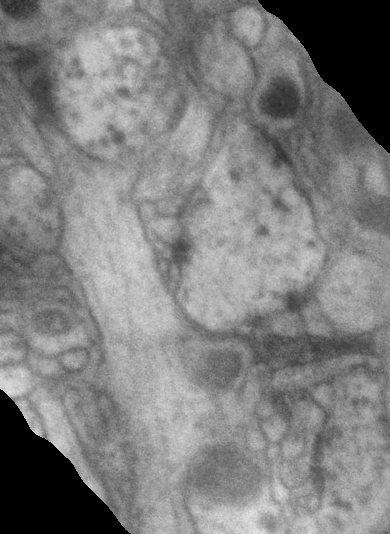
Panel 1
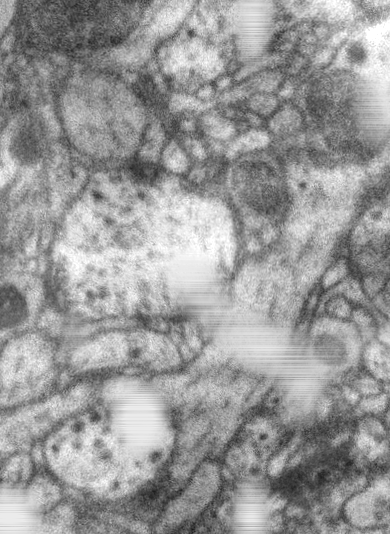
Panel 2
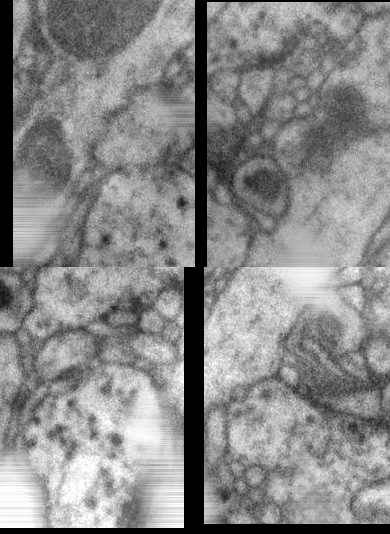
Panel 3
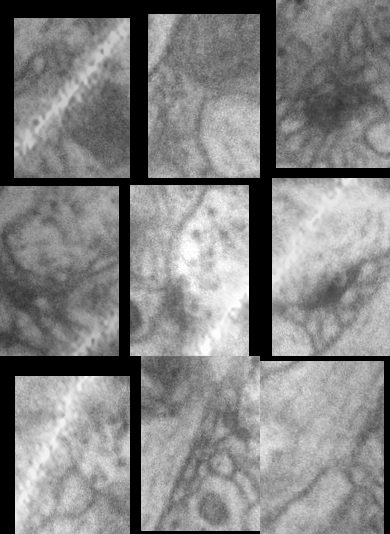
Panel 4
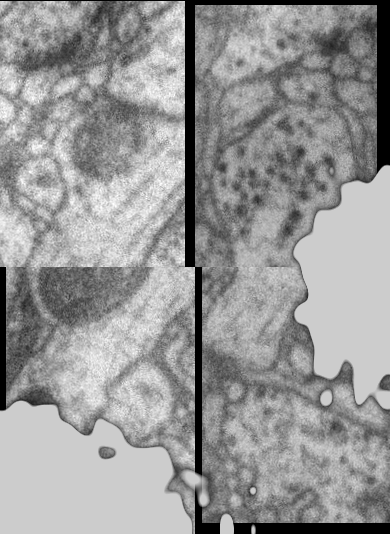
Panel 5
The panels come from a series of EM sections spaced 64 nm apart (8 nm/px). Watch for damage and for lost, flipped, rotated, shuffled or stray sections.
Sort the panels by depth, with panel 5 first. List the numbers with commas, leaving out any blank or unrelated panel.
5, 3, 1, 2, 4

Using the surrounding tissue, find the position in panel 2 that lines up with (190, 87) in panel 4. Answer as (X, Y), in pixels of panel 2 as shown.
(42, 51)

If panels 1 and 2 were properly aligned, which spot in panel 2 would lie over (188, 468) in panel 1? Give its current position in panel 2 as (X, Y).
(357, 150)

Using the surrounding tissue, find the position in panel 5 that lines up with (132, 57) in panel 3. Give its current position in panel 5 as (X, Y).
(125, 324)

